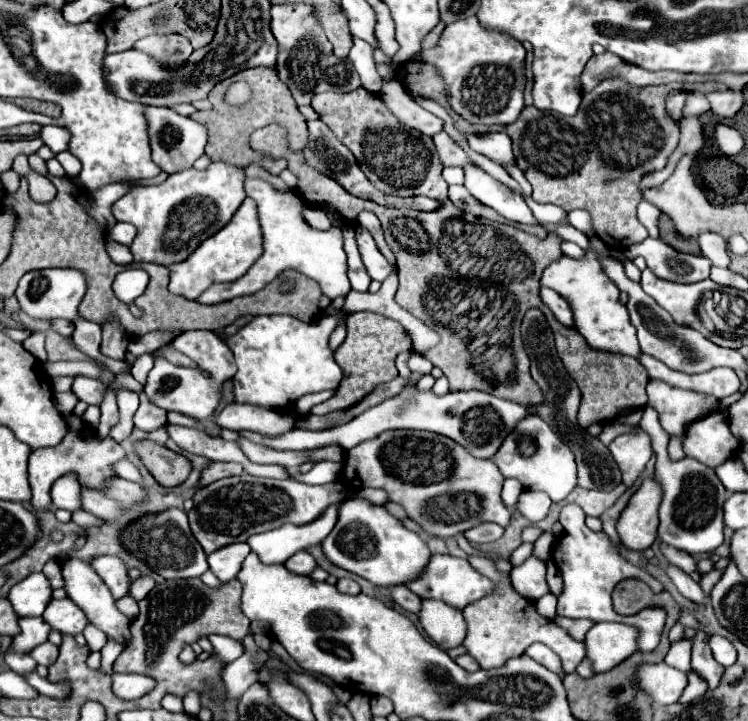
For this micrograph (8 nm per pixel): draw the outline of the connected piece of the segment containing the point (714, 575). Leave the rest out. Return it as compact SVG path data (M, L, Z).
M713 569L709 573L702 576L699 585L705 595L709 596L713 586L719 581L723 573L724 570Z

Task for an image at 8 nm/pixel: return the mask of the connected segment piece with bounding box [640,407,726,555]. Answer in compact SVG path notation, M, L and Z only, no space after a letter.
M652 407L644 409L644 417L640 421L640 427L652 437L652 447L656 453L656 469L654 469L654 481L662 487L662 503L660 503L660 525L658 525L658 537L690 555L696 553L712 553L716 547L722 545L722 505L726 501L726 489L716 479L716 473L702 465L696 459L684 457L682 461L670 461L668 457L668 433L662 431L658 423L656 411Z

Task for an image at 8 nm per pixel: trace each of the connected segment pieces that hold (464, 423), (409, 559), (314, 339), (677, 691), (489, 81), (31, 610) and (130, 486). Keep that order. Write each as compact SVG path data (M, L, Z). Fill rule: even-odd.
M406 387L400 393L400 397L396 395L392 399L386 399L384 403L364 411L362 415L358 415L356 419L340 427L323 431L292 429L282 435L260 435L254 431L238 431L238 435L252 443L260 443L276 451L302 451L302 449L306 451L306 449L318 449L328 445L352 449L358 443L372 439L388 429L424 429L424 431L434 431L454 439L458 445L462 445L470 455L478 459L488 459L488 457L494 457L494 453L500 449L506 435L512 433L512 429L518 425L518 421L524 419L524 415L526 415L526 407L506 399L498 399L484 391L450 391L438 397L432 391L420 393L414 387Z
M348 499L340 505L338 523L322 541L322 551L334 565L356 573L378 587L408 585L410 581L416 581L432 557L430 549L416 533L402 527L384 507L364 499Z
M344 313L320 317L312 323L302 323L290 315L254 317L226 341L238 365L238 373L232 377L234 399L238 403L288 409L298 397L306 393L336 389L342 379L342 371L328 349L328 337L344 321Z
M642 663L636 667L636 685L652 699L654 705L676 703L686 683L686 673L666 663Z
M476 17L448 25L434 49L422 51L422 59L434 65L444 81L448 103L462 119L478 125L508 125L524 109L522 91L526 85L522 43L508 35L484 29Z
M34 573L14 585L8 593L8 601L18 617L40 617L52 599L52 587L44 573Z
M108 477L106 487L102 491L84 487L84 485L80 485L80 489L82 489L80 491L82 509L100 519L114 519L120 515L124 507L130 507L144 497L144 491L140 489L140 485L126 481L122 477L116 477L116 479Z

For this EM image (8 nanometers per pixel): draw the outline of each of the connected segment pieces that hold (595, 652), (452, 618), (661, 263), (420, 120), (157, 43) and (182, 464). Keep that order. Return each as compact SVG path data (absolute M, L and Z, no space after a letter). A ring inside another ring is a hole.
M596 623L586 633L586 659L592 663L594 673L604 673L630 657L636 647L638 631L620 623Z
M430 599L424 601L424 607L420 611L420 623L426 635L444 651L450 651L464 641L466 623L462 611L456 611L446 603Z
M644 239L642 243L636 243L624 251L626 257L644 257L648 263L648 269L666 281L672 283L696 283L710 275L712 263L704 259L702 255L686 255L678 253L670 245L666 245L662 239Z
M394 77L384 79L380 99L384 101L384 105L390 109L390 113L402 125L406 125L410 129L416 129L422 135L434 137L436 133L440 133L443 129L444 122L442 119L438 119L436 115L422 109L408 93L404 93L404 89L400 87L400 83L396 83Z
M150 35L134 43L134 49L154 57L166 69L180 69L194 51L182 35Z
M148 439L136 441L134 443L134 453L140 457L140 461L152 473L152 477L164 487L180 485L192 469L192 465L186 457L170 451L164 445L148 441Z

